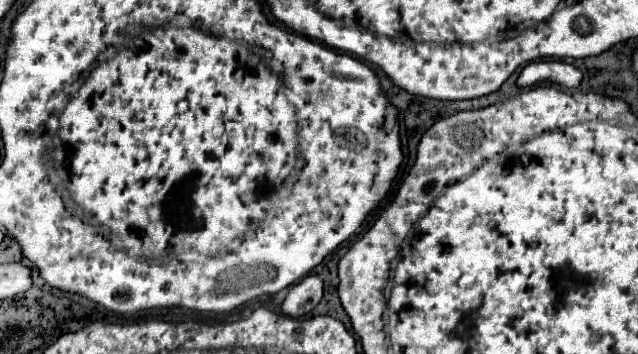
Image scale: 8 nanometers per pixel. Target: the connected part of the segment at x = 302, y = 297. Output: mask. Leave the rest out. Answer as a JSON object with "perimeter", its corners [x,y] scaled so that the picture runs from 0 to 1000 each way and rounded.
{"perimeter":[[[494,774],[478,780],[472,797],[466,797],[453,819],[447,853],[440,859],[440,876],[444,876],[444,887],[459,893],[459,898],[475,893],[475,887],[487,881],[500,859],[503,836],[506,836],[506,797],[503,797],[503,785],[494,780]]]}

